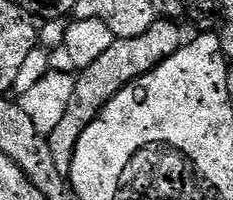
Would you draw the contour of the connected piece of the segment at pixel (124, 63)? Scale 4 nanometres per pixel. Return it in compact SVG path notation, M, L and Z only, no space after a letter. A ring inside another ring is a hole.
M157 17L147 29L147 33L139 33L139 37L114 38L111 49L107 49L103 57L97 58L92 65L87 65L76 76L67 113L63 113L59 125L55 125L53 132L47 136L51 157L55 157L55 169L59 169L61 175L68 176L75 145L79 145L79 137L83 137L87 125L91 125L93 118L111 102L115 93L119 93L131 81L151 73L151 69L167 61L181 46L183 46L183 38L181 39L180 25L172 23L169 19Z

